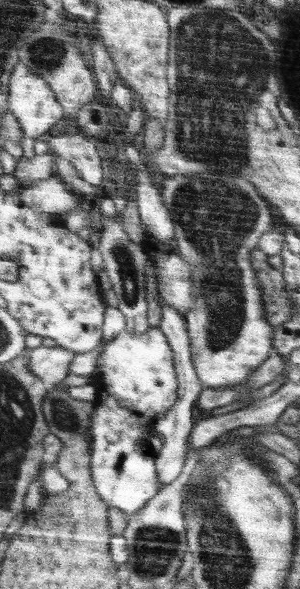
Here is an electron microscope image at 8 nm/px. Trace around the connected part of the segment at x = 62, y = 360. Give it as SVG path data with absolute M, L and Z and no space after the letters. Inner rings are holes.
M61 344L55 347L41 346L29 352L29 367L50 386L59 384L71 373L69 367L75 359L75 351L65 349Z

